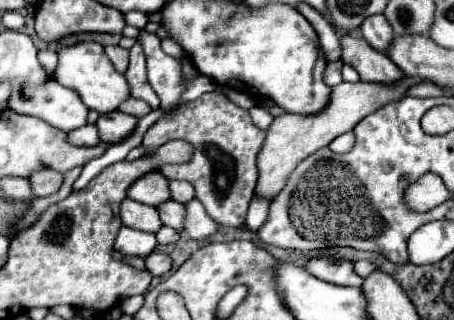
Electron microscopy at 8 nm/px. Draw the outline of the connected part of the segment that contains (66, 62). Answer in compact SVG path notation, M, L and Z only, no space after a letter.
M81 41L81 43L69 45L69 47L61 47L57 51L57 55L59 55L59 65L57 65L53 77L61 85L65 85L69 89L75 89L89 109L95 109L101 115L111 113L111 111L117 109L117 105L121 101L125 101L129 97L127 79L115 71L115 67L107 59L107 55L105 55L105 51L99 43Z

